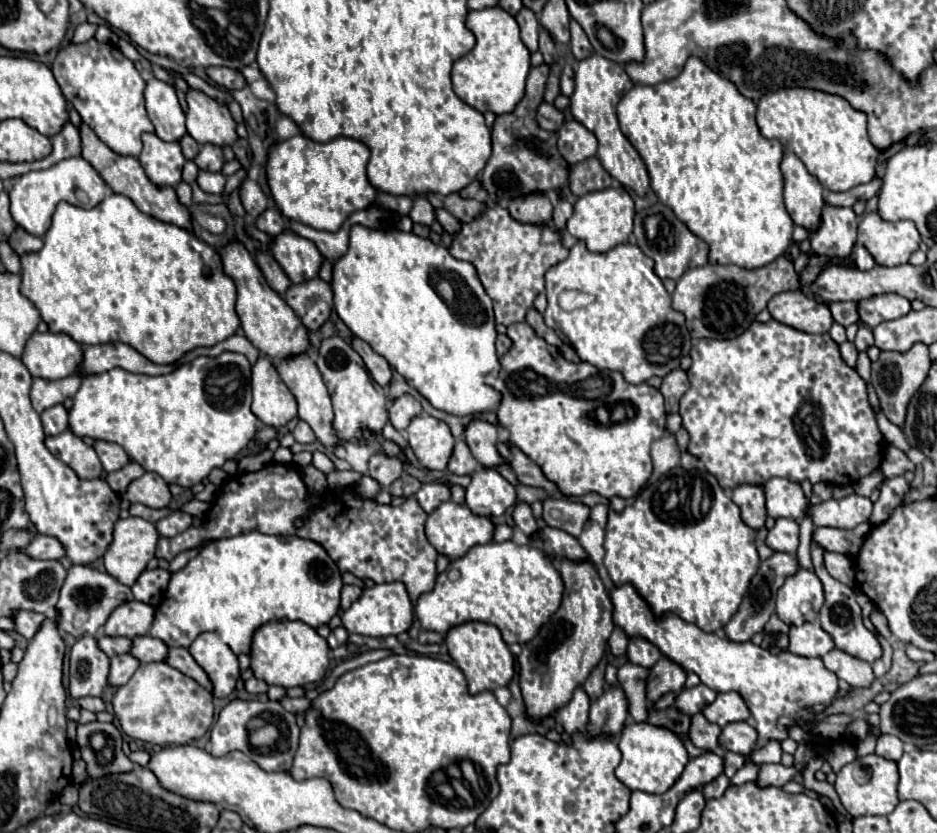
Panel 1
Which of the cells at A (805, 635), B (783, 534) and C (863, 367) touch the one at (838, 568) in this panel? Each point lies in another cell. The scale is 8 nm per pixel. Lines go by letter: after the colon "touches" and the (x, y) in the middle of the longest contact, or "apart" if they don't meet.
A: apart
B: apart
C: apart

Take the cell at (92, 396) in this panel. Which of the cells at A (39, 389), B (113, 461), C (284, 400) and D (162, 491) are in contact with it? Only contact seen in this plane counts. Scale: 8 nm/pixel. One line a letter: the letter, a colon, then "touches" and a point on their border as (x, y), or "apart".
A: touches (78, 388)
B: touches (116, 444)
C: touches (251, 396)
D: touches (159, 475)

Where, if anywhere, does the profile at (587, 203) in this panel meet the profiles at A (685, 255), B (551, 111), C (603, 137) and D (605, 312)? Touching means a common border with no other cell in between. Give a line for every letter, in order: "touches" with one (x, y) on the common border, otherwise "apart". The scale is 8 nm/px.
A: touches (633, 224)
B: apart
C: touches (623, 187)
D: touches (599, 252)

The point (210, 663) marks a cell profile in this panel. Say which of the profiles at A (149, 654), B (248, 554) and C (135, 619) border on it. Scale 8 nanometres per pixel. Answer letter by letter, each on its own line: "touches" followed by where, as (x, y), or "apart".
A: apart
B: touches (220, 640)
C: apart

